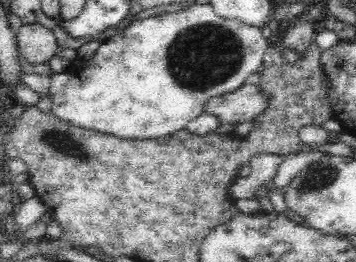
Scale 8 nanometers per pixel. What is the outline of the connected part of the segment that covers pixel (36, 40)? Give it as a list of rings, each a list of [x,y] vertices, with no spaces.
[[[23,24],[17,33],[17,46],[28,64],[49,63],[58,49],[55,35],[38,24]]]

